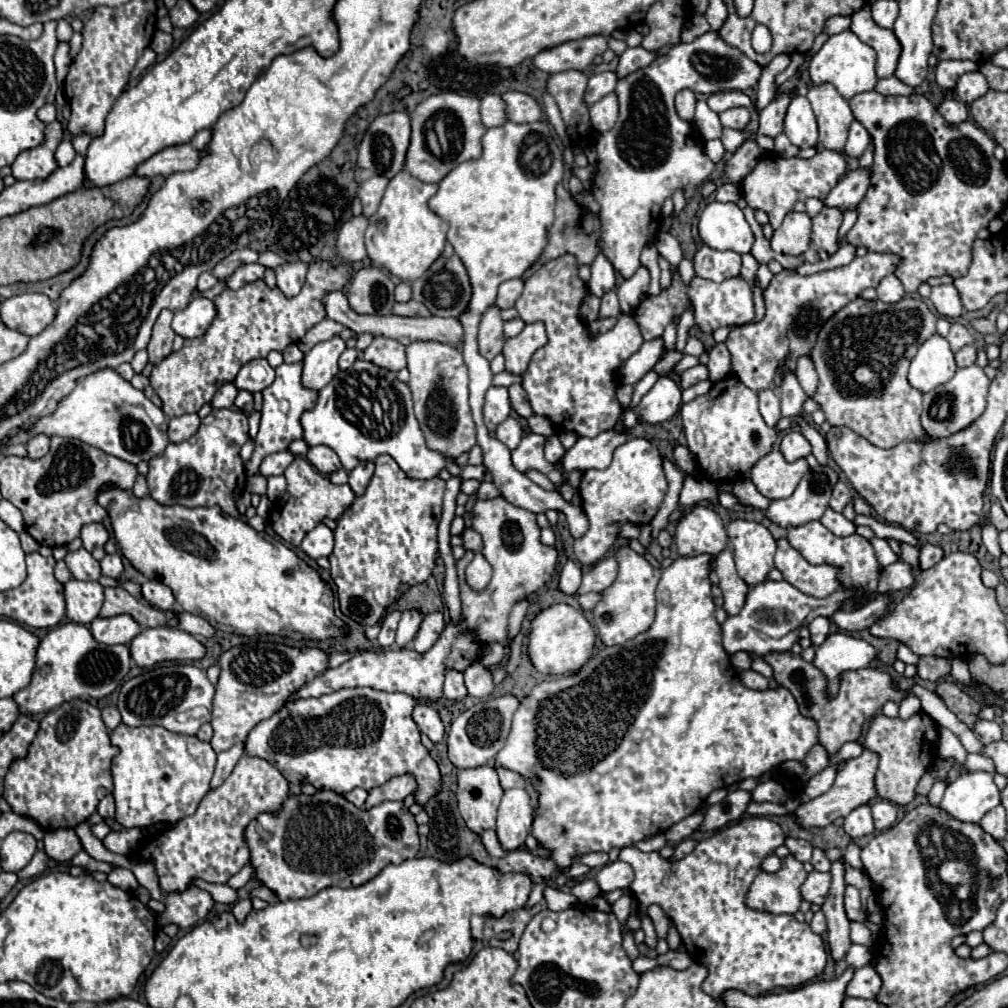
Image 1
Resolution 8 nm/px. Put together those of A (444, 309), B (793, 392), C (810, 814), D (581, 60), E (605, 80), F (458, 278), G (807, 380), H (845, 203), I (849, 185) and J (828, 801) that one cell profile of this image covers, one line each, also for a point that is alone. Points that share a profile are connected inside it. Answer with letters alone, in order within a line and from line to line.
A F
B
C J
D
E
G
H I

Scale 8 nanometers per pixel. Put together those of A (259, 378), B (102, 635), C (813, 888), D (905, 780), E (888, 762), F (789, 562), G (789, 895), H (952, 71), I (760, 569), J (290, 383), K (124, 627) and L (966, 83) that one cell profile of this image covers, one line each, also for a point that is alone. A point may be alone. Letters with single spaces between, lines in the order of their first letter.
A
B K
C
D E
F
G
H
I
J
L

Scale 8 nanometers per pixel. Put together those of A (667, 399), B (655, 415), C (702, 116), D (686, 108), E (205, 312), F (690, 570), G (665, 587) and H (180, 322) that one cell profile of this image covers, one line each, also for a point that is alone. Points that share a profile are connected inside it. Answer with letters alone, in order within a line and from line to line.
A B
C
D
E H
F G

